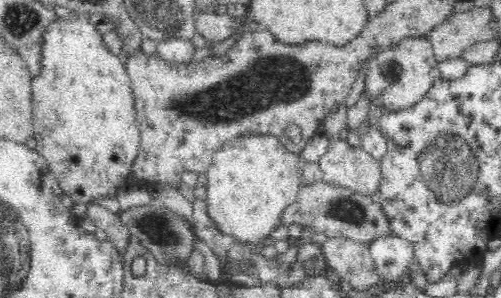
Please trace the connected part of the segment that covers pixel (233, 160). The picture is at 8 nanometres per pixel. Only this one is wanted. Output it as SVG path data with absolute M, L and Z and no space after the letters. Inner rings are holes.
M251 133L247 135L239 135L233 139L222 144L222 146L215 151L212 155L212 162L209 164L207 169L208 177L208 188L206 189L207 198L206 203L208 205L208 213L211 217L211 220L215 222L216 226L230 236L233 236L235 239L240 240L244 244L247 241L254 243L257 239L265 239L266 242L269 241L269 234L272 233L272 230L279 225L279 217L281 213L292 203L295 202L295 195L298 194L298 191L301 189L300 180L301 180L301 165L299 164L299 154L289 151L287 147L283 145L281 139L277 139L277 136L274 133Z

